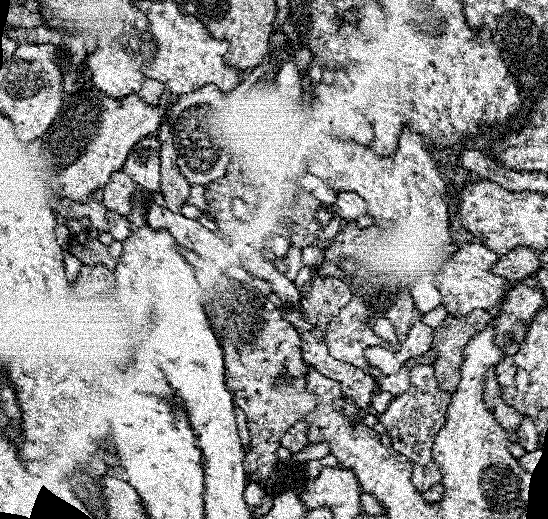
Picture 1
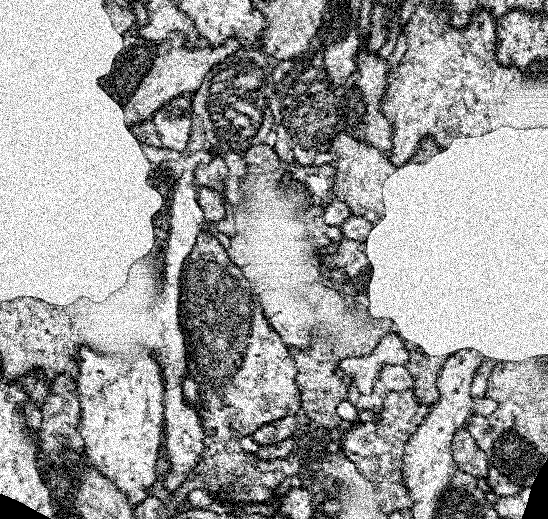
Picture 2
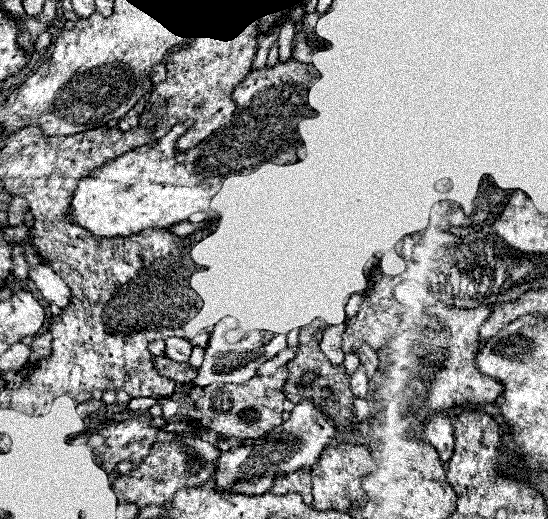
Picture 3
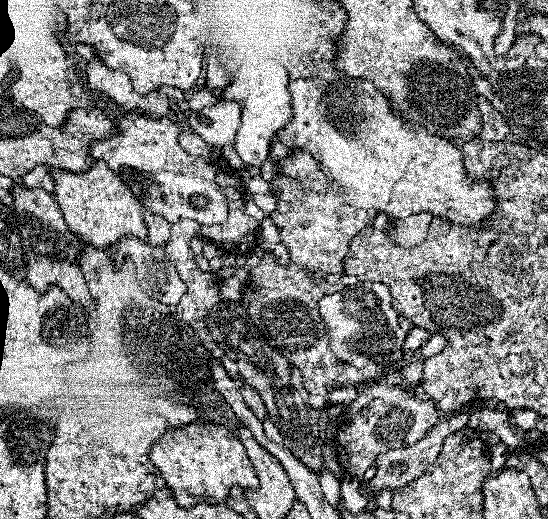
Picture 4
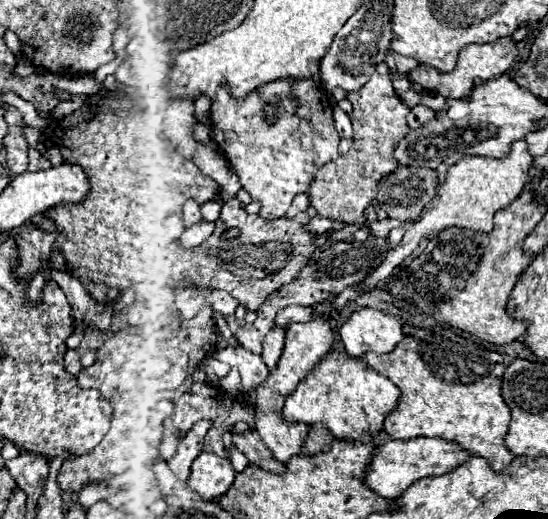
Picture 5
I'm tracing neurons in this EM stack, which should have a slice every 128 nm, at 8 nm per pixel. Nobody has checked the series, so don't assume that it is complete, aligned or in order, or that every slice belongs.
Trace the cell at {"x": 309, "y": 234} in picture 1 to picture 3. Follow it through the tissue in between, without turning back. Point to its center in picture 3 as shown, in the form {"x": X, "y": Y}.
{"x": 380, "y": 313}

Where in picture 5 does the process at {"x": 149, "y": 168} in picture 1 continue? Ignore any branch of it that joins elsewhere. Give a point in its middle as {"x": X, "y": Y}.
{"x": 363, "y": 43}

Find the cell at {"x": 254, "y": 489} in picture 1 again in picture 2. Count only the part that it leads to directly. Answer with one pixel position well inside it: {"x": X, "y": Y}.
{"x": 201, "y": 498}

